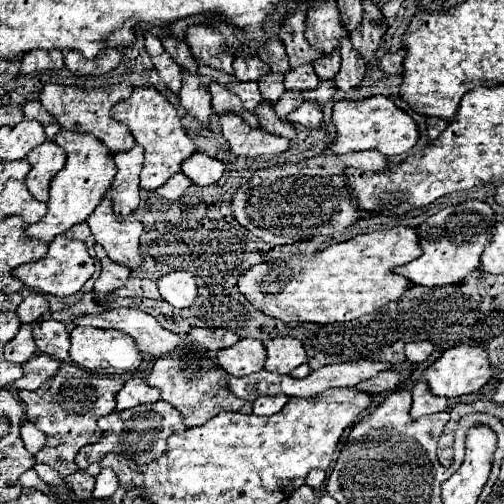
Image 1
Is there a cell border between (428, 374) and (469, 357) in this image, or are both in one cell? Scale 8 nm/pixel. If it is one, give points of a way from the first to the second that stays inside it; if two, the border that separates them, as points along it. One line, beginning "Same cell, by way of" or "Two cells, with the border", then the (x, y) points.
Same cell, by way of (456, 370)

